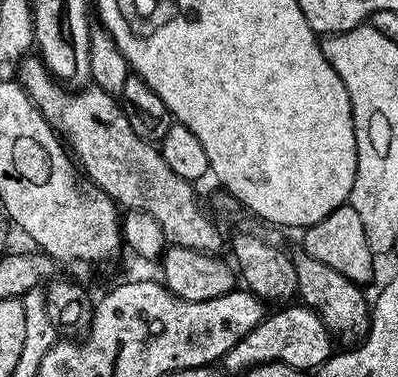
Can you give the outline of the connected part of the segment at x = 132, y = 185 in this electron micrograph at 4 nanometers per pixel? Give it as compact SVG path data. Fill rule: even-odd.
M30 58L19 60L18 82L34 101L44 120L52 126L52 130L67 141L83 174L92 178L89 179L91 186L101 187L121 208L150 213L150 217L158 221L165 240L171 246L189 247L209 253L219 252L223 243L225 246L226 239L220 236L215 221L196 200L196 191L192 188L195 186L189 180L178 177L178 173L166 165L159 146L142 141L138 133L130 129L130 121L117 96L95 85L69 93L49 75L43 59Z

